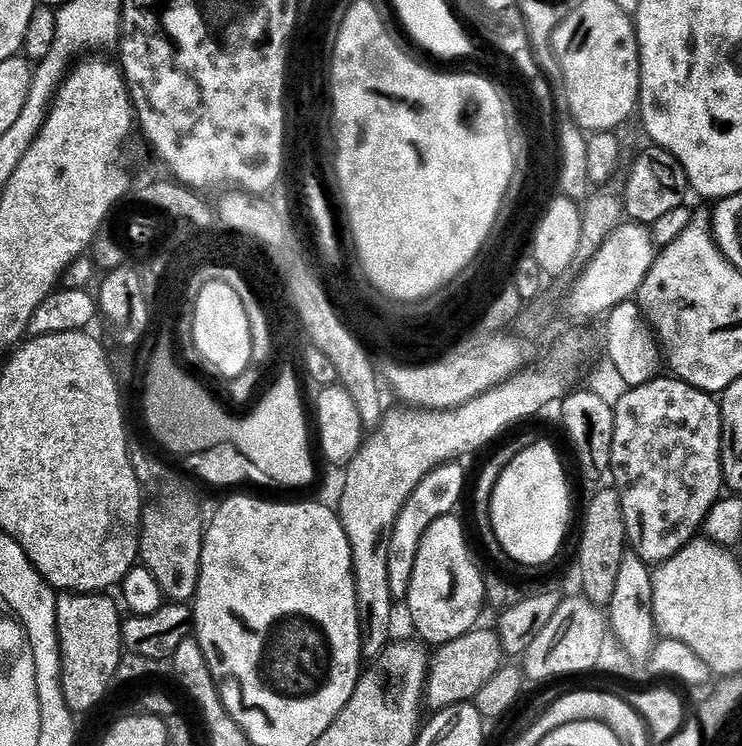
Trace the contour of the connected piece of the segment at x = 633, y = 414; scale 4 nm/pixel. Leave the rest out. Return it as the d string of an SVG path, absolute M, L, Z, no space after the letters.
M655 378L645 385L639 385L636 388L628 388L624 390L620 396L620 401L615 401L614 407L614 446L612 447L612 466L610 469L611 479L616 479L617 485L624 484L624 488L619 489L620 505L622 506L622 514L624 515L624 525L626 526L626 534L628 535L628 544L631 551L638 554L638 558L642 558L642 562L646 562L649 566L659 566L665 564L670 558L674 558L674 554L678 554L678 550L682 550L692 540L697 539L698 533L703 529L704 521L708 519L710 510L722 498L720 491L725 491L724 471L722 470L722 454L720 453L720 442L723 440L722 422L720 421L720 406L717 397L711 392L703 392L694 386L690 386L685 380L675 378Z

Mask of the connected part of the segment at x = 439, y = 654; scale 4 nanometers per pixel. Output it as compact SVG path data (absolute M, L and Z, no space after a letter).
M484 626L477 627L465 636L454 638L449 644L439 645L435 652L436 657L431 657L426 672L426 700L436 710L448 708L451 704L472 702L482 686L506 664L506 653L500 643L499 631L487 632Z

